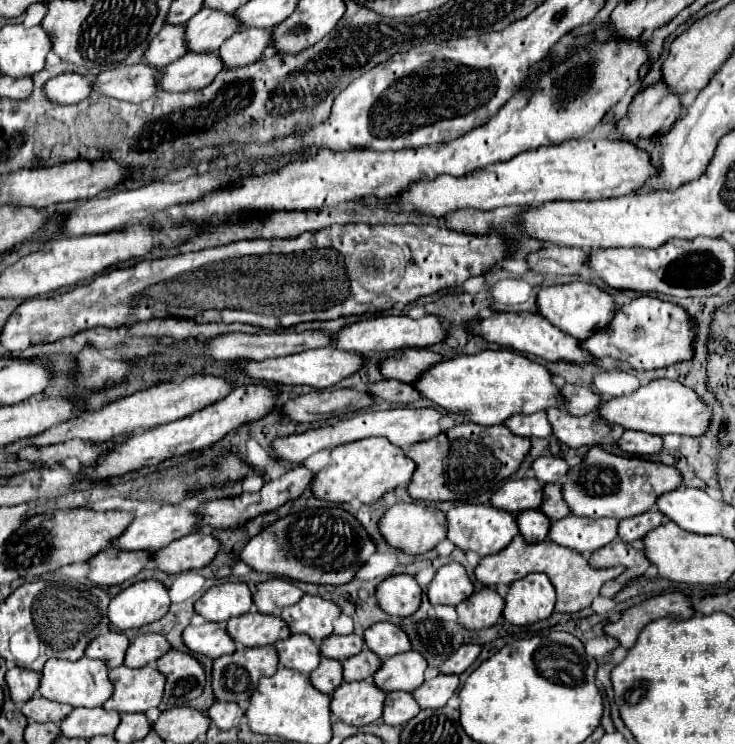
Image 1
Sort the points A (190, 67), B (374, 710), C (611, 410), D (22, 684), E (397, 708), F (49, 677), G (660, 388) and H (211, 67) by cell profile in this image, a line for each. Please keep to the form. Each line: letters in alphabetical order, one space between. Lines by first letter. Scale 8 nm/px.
A H
B
C G
D
E
F

